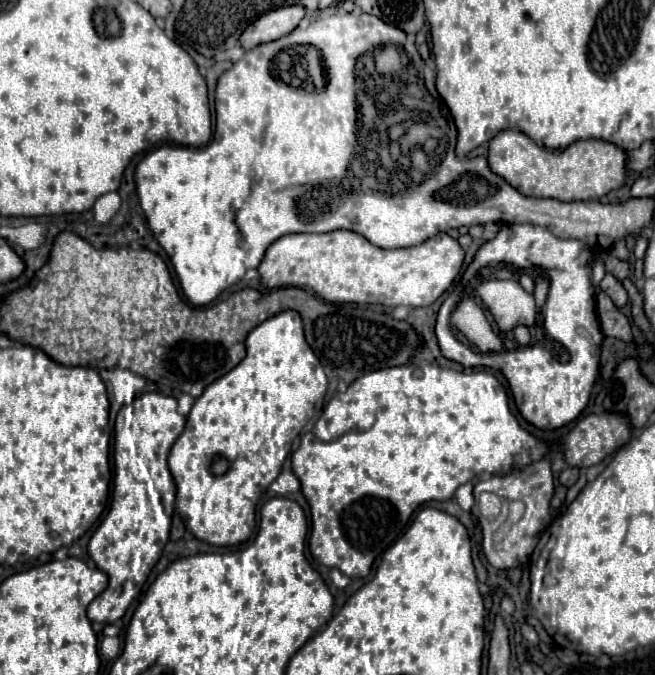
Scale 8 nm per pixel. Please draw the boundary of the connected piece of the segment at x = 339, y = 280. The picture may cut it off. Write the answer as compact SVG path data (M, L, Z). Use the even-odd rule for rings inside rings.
M354 231L324 235L294 233L276 239L258 265L260 283L268 289L302 287L328 303L380 303L386 307L428 307L454 281L464 261L464 251L446 233L434 235L406 249L378 249Z

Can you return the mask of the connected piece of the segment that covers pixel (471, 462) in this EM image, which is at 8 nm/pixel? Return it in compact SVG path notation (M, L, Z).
M430 364L424 369L404 365L362 375L344 395L336 393L330 399L316 425L300 437L300 447L292 453L292 471L310 505L310 553L322 565L336 567L348 577L366 577L374 559L404 535L412 513L422 503L446 501L460 485L482 473L508 475L542 459L552 449L520 427L510 413L506 389L488 369L458 372Z

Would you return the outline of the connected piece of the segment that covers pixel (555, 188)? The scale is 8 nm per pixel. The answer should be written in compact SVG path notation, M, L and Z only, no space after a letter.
M500 131L488 143L488 165L510 183L516 191L536 199L558 199L558 201L586 201L598 199L614 189L620 189L626 181L626 153L606 141L576 141L562 153L552 153L538 147L528 135L520 131Z

